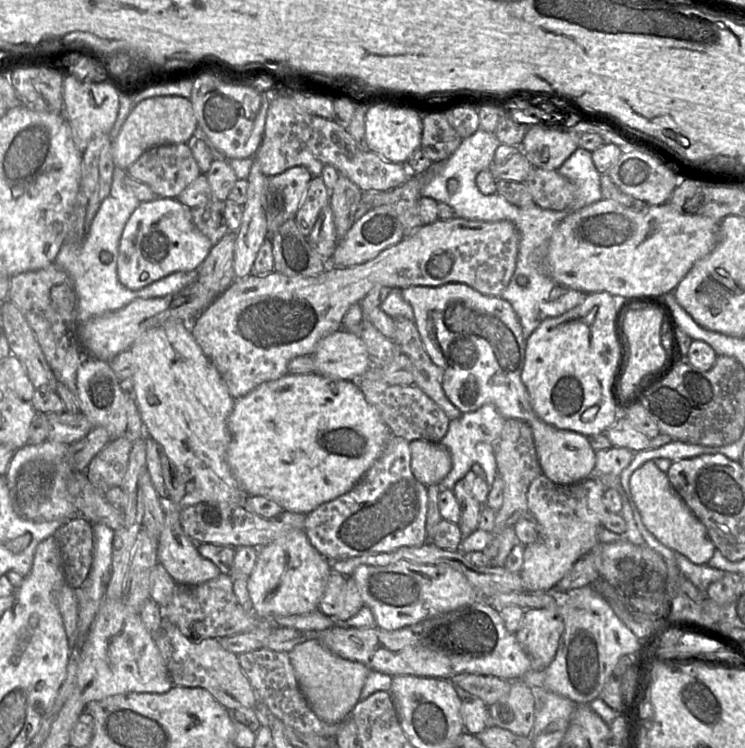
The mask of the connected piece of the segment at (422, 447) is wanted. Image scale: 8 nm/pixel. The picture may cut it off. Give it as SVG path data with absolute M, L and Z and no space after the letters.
M425 440L409 442L411 471L423 485L439 485L452 468L451 455L442 443Z

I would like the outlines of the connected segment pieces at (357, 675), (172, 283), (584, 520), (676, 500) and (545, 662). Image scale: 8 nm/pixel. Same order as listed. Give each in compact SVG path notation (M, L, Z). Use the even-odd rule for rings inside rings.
M316 638L296 645L289 653L299 688L315 715L327 724L342 723L350 717L370 669L359 662L344 659L327 649Z
M114 167L112 184L109 195L101 203L87 236L81 244L63 243L54 264L65 270L73 280L74 291L77 295L77 320L83 323L95 316L116 311L136 299L164 297L180 292L197 278L197 269L188 272L174 272L139 290L126 288L117 276L117 258L121 235L131 214L140 201L125 186L127 170ZM107 250L113 258L108 264L100 261L100 252Z
M544 474L538 475L527 491L528 511L538 522L540 537L524 546L520 575L525 591L549 591L571 567L597 545L601 519L608 512L603 503L605 488L594 478L568 484L556 484Z
M653 460L647 461L632 473L629 487L645 527L659 542L684 555L694 564L708 563L716 548L707 529L677 494L667 474L661 471Z
M554 607L528 608L524 614L516 638L530 658L531 671L543 672L553 661L564 622Z

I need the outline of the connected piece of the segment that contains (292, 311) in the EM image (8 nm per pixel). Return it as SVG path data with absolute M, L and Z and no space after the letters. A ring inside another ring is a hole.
M454 217L451 220L438 219L432 224L423 224L423 226L415 230L412 234L404 237L399 243L380 252L374 259L363 264L352 267L329 266L323 273L314 277L287 276L272 271L266 275L255 275L252 273L245 278L235 279L235 281L233 281L227 289L225 289L225 291L193 321L193 323L189 324L190 330L197 344L221 375L231 396L236 400L248 394L258 385L267 381L279 379L286 375L288 373L287 365L294 357L312 355L317 344L323 337L342 329L342 320L349 307L355 303L359 303L375 286L404 289L409 286L441 286L447 283L463 283L484 295L501 296L501 293L508 286L511 277L515 272L519 243L519 230L511 221L484 222L467 220L459 217Z

